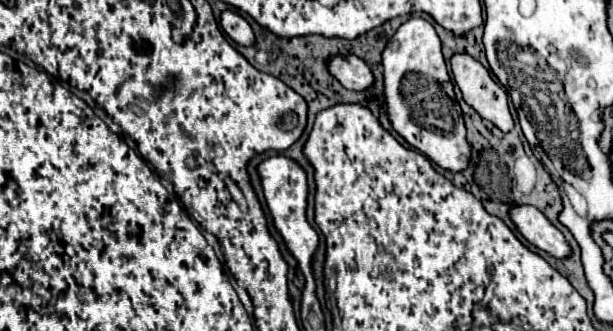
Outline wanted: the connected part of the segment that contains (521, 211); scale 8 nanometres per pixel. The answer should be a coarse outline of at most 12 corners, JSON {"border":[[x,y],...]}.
{"border":[[515,205],[519,233],[555,259],[571,257],[565,235],[537,207]]}

